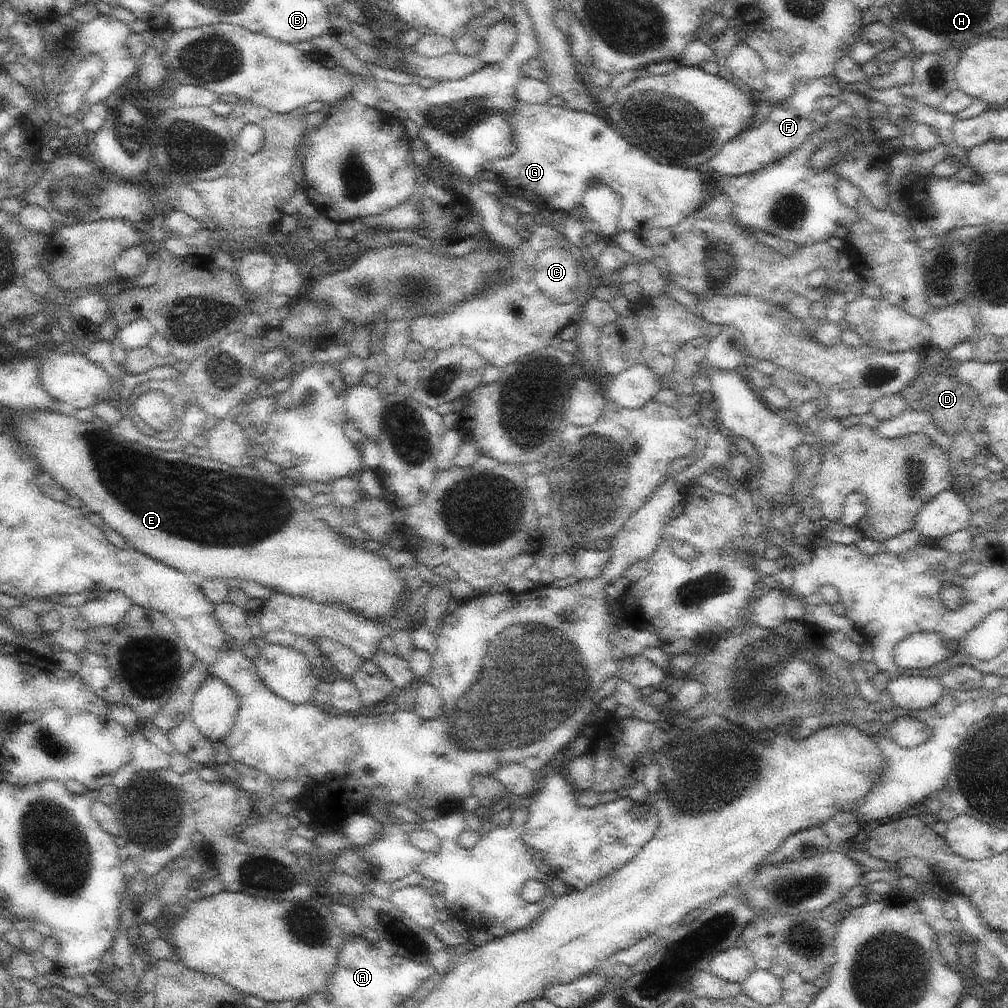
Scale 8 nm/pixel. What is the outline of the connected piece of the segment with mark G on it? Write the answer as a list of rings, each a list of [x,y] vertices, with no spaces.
[[[518,99],[510,124],[512,124],[514,142],[516,142],[514,152],[508,158],[496,160],[494,164],[485,164],[482,173],[496,172],[497,178],[508,192],[521,193],[530,203],[539,208],[570,213],[574,208],[583,205],[586,190],[600,180],[602,184],[610,186],[614,192],[622,196],[620,231],[632,230],[638,237],[645,237],[650,228],[667,228],[681,224],[688,216],[701,209],[706,198],[710,203],[721,194],[720,188],[708,174],[702,174],[696,168],[654,161],[638,146],[632,146],[624,140],[613,126],[590,112],[580,112],[566,106],[552,106],[547,103],[524,104]]]

